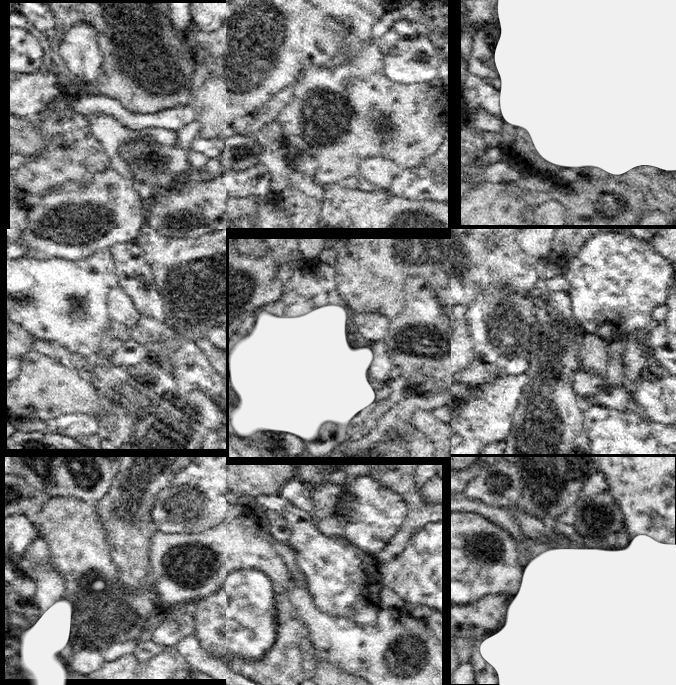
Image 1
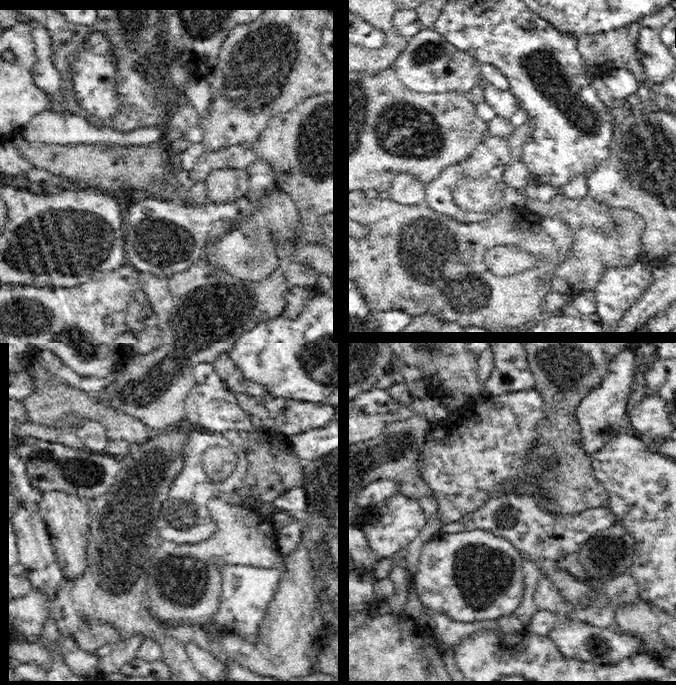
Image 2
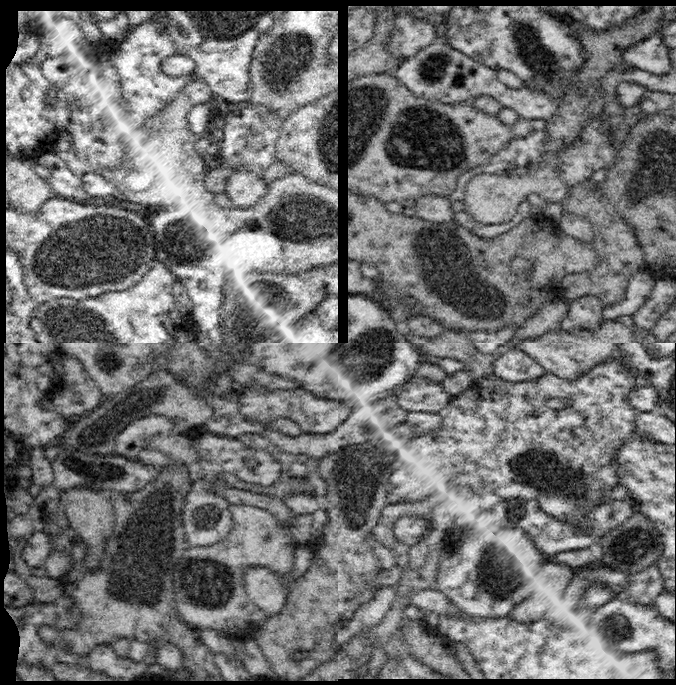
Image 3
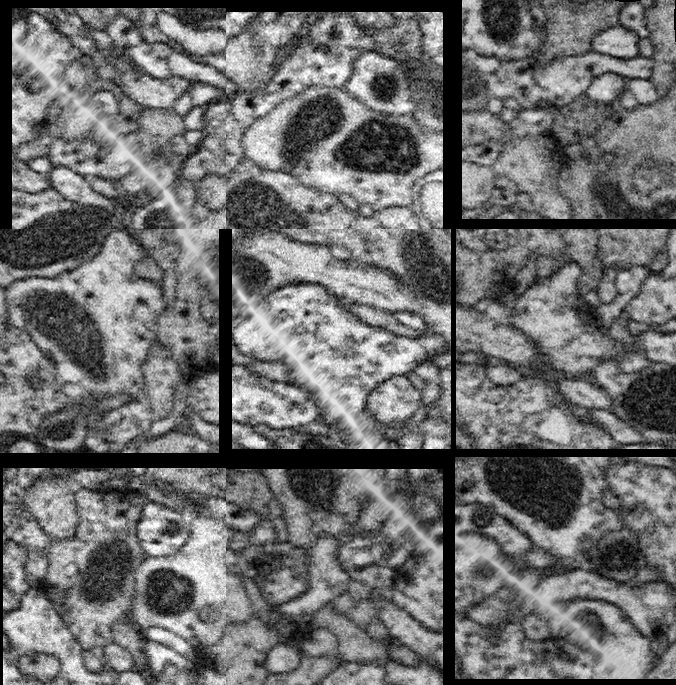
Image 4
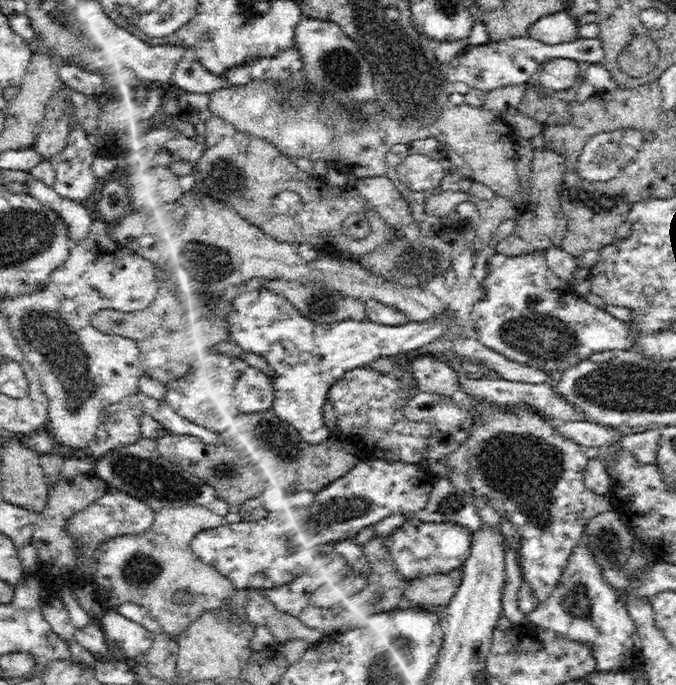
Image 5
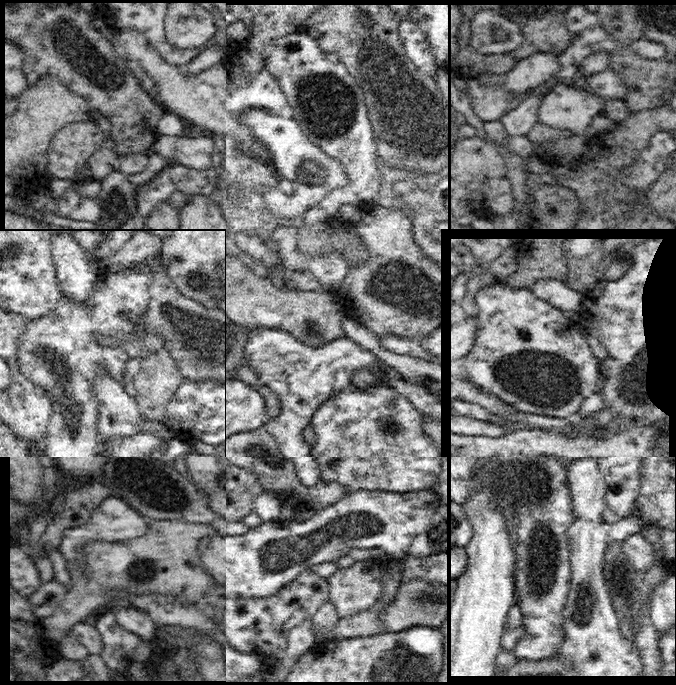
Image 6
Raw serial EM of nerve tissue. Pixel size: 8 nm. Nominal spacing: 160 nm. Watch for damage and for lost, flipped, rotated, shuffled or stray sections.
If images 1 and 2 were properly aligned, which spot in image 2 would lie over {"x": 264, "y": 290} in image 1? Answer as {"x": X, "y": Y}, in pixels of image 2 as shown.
{"x": 261, "y": 306}

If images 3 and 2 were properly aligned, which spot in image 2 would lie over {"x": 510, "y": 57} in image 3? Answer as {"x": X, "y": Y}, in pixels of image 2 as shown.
{"x": 495, "y": 48}

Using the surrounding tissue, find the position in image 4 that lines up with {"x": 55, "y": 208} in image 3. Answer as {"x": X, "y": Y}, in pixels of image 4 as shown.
{"x": 40, "y": 200}

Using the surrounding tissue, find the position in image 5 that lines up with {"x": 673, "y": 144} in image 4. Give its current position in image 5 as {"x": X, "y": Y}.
{"x": 628, "y": 127}

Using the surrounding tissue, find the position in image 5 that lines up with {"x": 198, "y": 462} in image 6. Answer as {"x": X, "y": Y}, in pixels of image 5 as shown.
{"x": 190, "y": 452}

